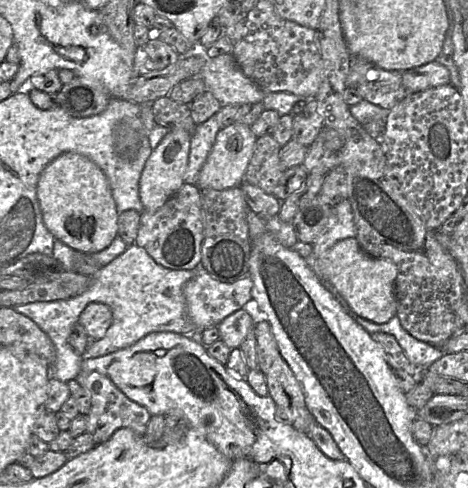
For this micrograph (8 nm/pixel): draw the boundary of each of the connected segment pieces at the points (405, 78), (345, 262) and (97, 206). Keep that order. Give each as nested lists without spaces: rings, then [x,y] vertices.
[[[437,61],[402,71],[401,77],[408,94],[446,85],[450,82],[449,70]]]
[[[356,238],[340,240],[328,249],[315,265],[314,273],[320,280],[330,282],[351,310],[368,321],[383,324],[397,314],[394,293],[397,265],[387,259],[371,257],[361,249]]]
[[[66,152],[45,166],[38,180],[37,198],[46,228],[74,250],[100,252],[118,235],[119,213],[108,180],[93,161],[81,154]]]

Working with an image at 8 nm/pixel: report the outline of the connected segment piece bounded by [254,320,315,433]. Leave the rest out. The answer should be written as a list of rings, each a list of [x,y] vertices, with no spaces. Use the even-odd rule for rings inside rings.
[[[266,320],[257,322],[254,326],[254,330],[257,343],[258,369],[260,369],[265,376],[269,391],[268,395],[270,395],[276,403],[276,419],[281,423],[290,424],[295,429],[307,433],[310,424],[315,421],[315,419],[306,406],[300,383],[280,354],[269,322]]]

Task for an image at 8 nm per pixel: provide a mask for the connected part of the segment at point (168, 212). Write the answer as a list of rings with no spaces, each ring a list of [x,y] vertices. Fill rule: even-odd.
[[[184,183],[160,208],[144,210],[135,243],[165,268],[194,271],[201,267],[203,223],[200,196],[197,185]]]

